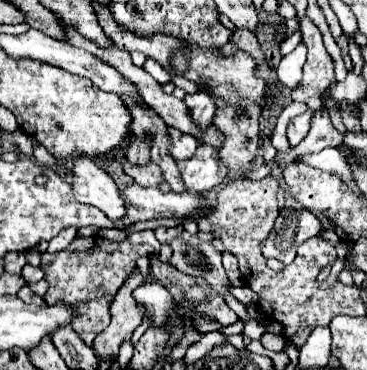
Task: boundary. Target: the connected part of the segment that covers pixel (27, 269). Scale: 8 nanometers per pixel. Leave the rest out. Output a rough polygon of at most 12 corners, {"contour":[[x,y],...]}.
{"contour":[[26,264],[22,278],[28,284],[42,280],[44,272],[36,266]]}

